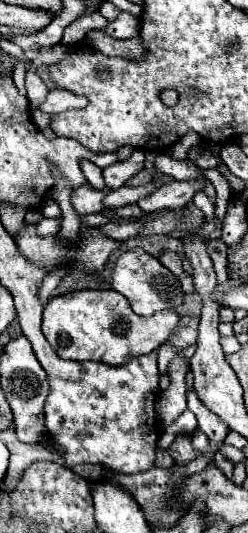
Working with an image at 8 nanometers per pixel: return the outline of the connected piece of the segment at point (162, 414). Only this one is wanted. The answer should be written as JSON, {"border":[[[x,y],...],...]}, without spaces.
{"border":[[[195,345],[187,347],[187,351],[169,365],[171,385],[167,391],[163,391],[159,395],[159,401],[157,401],[157,417],[165,425],[175,421],[175,417],[179,417],[179,413],[183,413],[187,409],[185,373],[187,373],[187,359],[193,355],[193,351],[195,351]]]}

